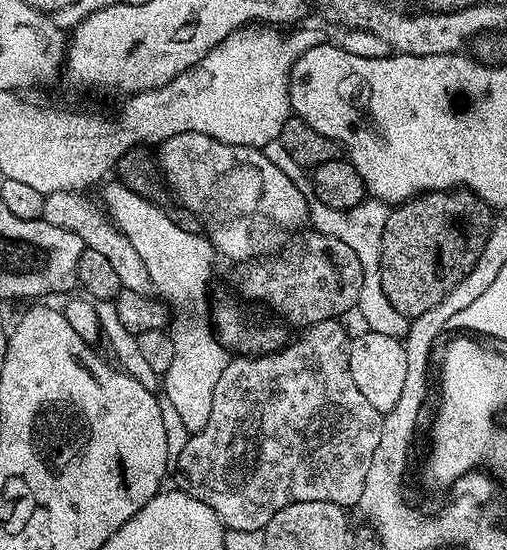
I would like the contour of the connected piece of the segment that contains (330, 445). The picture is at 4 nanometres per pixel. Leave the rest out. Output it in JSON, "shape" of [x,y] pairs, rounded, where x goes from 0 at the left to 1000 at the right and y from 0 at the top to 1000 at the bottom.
{"shape":[[[649,578],[637,585],[621,585],[606,593],[594,604],[588,616],[566,620],[564,627],[535,636],[529,644],[507,647],[462,647],[452,653],[426,693],[424,713],[418,722],[418,749],[412,751],[410,767],[393,782],[381,784],[363,818],[355,825],[349,853],[359,855],[367,867],[365,882],[373,896],[391,905],[438,947],[446,964],[511,964],[533,951],[533,940],[552,924],[560,924],[578,913],[606,913],[607,909],[639,909],[677,924],[704,922],[710,909],[710,895],[718,895],[718,865],[726,865],[726,844],[734,835],[734,822],[742,822],[742,807],[750,807],[750,785],[753,784],[753,762],[757,755],[702,705],[694,691],[694,676],[686,669],[686,647],[690,645],[692,609],[682,609],[673,584]]]}

